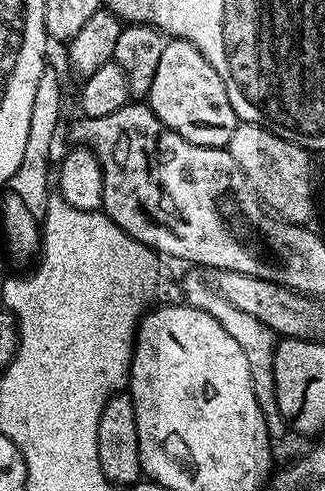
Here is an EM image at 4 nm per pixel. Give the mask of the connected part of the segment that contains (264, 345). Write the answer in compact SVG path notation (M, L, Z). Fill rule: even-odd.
M208 288L204 299L199 299L198 305L210 316L214 316L214 320L218 320L218 324L222 324L222 328L226 328L226 332L230 332L230 336L234 336L238 348L242 348L246 361L250 363L250 380L254 388L254 396L264 413L268 435L273 440L280 440L284 430L286 431L286 423L284 417L280 415L280 409L276 403L276 389L274 388L274 352L278 335L270 328L266 328L266 324L262 324L262 320L254 320L254 316L249 316L247 312L242 312L234 304L230 304L228 299L216 293L215 289Z

